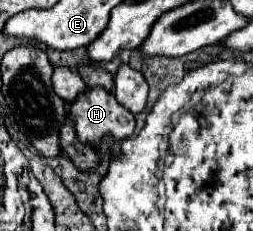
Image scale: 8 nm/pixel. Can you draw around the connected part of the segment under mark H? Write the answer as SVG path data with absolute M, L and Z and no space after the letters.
M86 89L78 101L70 105L78 139L82 143L96 143L112 133L114 139L124 139L134 133L134 115L126 111L106 89Z

